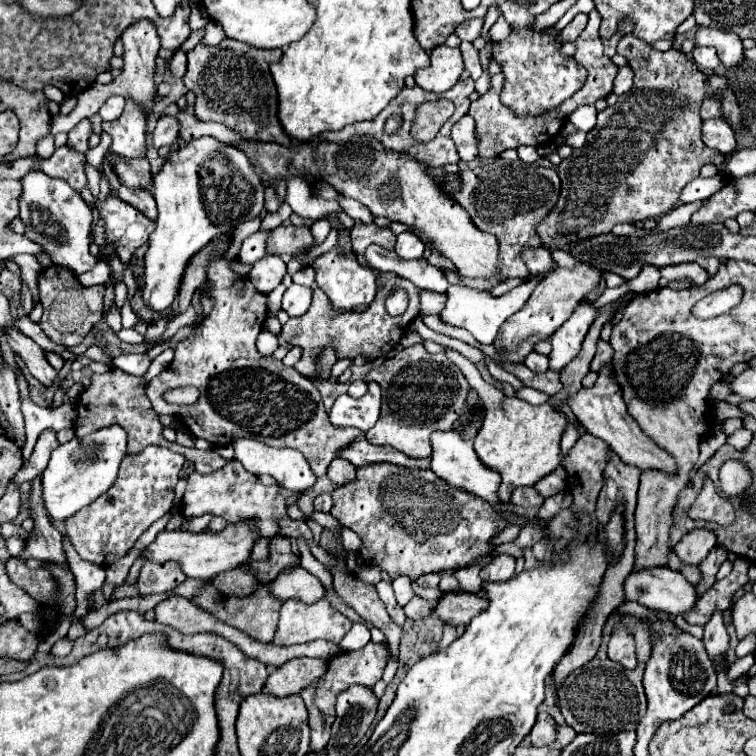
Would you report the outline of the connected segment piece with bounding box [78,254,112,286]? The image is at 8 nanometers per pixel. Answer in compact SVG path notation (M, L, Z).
M106 254L98 260L98 264L92 270L88 270L88 272L84 272L84 274L78 276L78 282L82 286L106 284L106 280L108 280L108 284L112 282L112 268L110 268L110 262L108 262L108 256Z

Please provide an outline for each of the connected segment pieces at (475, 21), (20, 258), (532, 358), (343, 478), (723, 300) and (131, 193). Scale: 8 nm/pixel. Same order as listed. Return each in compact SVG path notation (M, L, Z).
M472 18L472 20L466 20L466 22L462 22L462 24L456 28L456 36L458 36L460 40L474 42L474 40L480 36L482 24L484 24L484 20L482 20L482 18Z
M18 254L8 258L13 260L21 269L22 279L26 282L34 299L39 299L38 278L42 268L35 256L29 254Z
M530 352L524 360L524 364L530 368L530 370L548 370L548 356L542 356L538 352Z
M336 458L336 460L332 460L332 464L328 466L328 478L330 478L336 486L344 486L344 484L356 480L356 466L348 464L348 460L344 460L344 458Z
M732 285L702 298L692 308L692 314L700 319L720 316L737 306L742 296L743 289L739 285Z
M120 186L120 190L116 192L118 198L122 198L124 202L132 204L134 208L138 208L144 216L148 218L156 218L156 202L152 200L152 192L150 190L140 190L140 188L128 188L128 186Z

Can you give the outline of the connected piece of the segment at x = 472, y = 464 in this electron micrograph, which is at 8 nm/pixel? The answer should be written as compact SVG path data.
M458 430L436 432L436 436L432 436L432 448L434 448L434 452L432 452L432 466L430 468L440 478L444 478L450 486L462 488L468 494L478 496L480 500L488 502L490 506L504 506L496 494L496 490L500 486L500 474L496 474L496 470L492 470L480 462L480 458L474 452L472 440L464 440Z

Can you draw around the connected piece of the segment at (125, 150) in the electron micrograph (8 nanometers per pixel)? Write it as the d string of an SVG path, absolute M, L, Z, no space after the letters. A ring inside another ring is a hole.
M132 98L126 102L122 116L114 122L104 122L104 132L112 134L110 152L124 158L144 158L146 156L146 112Z

